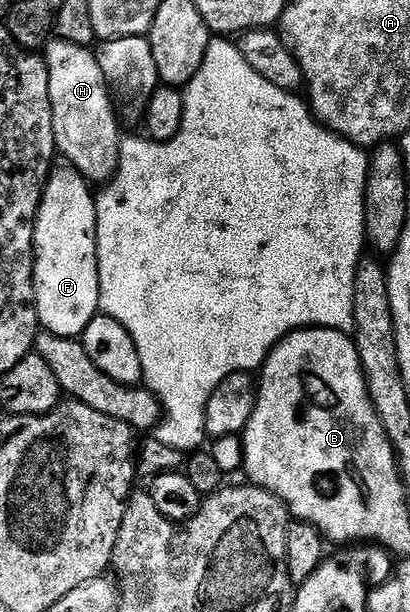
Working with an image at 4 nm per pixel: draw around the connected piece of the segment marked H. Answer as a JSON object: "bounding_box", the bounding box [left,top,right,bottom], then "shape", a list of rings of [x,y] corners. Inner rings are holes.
{"bounding_box":[45,39,121,182],"shape":[[[52,39],[45,48],[49,70],[49,94],[53,110],[55,147],[68,156],[72,167],[91,182],[107,182],[119,171],[121,130],[113,108],[111,87],[90,47],[68,40]]]}

